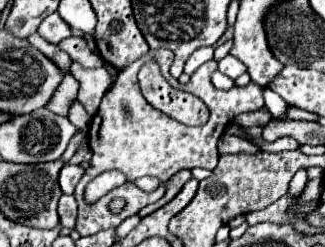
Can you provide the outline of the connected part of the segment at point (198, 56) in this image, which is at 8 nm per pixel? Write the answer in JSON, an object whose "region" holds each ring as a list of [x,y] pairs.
{"region":[[[200,47],[200,49],[196,49],[196,51],[188,57],[188,61],[186,61],[186,65],[184,65],[184,73],[192,75],[202,63],[210,61],[212,55],[214,55],[214,47]]]}

